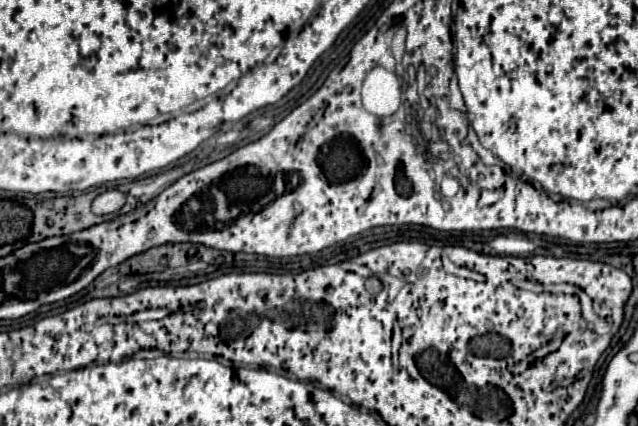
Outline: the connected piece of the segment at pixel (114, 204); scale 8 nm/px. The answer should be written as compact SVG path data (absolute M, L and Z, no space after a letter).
M106 190L94 198L92 210L98 216L106 216L106 214L118 212L124 206L124 202L126 202L126 196L120 190Z

